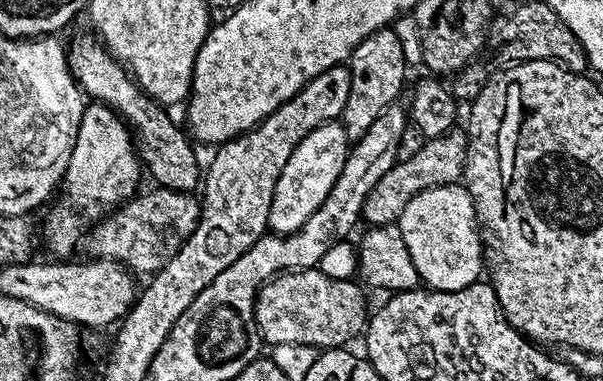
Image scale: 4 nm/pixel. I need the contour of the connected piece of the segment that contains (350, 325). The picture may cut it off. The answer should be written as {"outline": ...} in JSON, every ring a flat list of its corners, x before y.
{"outline":[[318,268,283,271,271,277,254,299,258,334,267,346,304,343,319,351,349,346,363,336,368,324,366,297,357,280,328,279]]}

